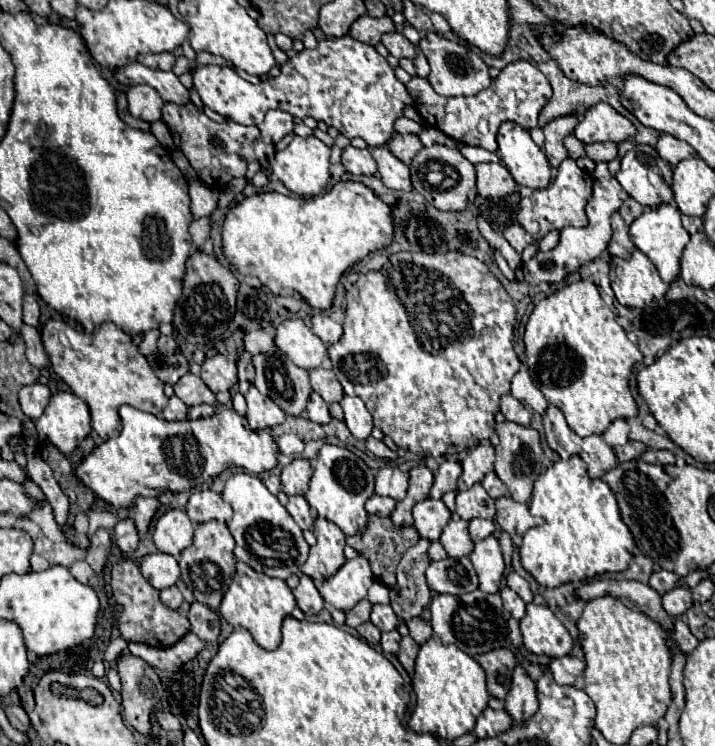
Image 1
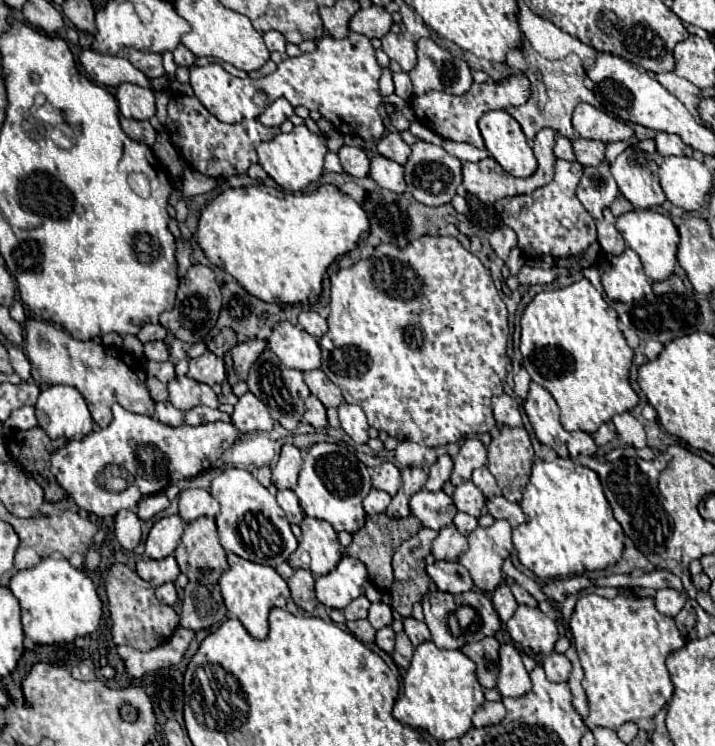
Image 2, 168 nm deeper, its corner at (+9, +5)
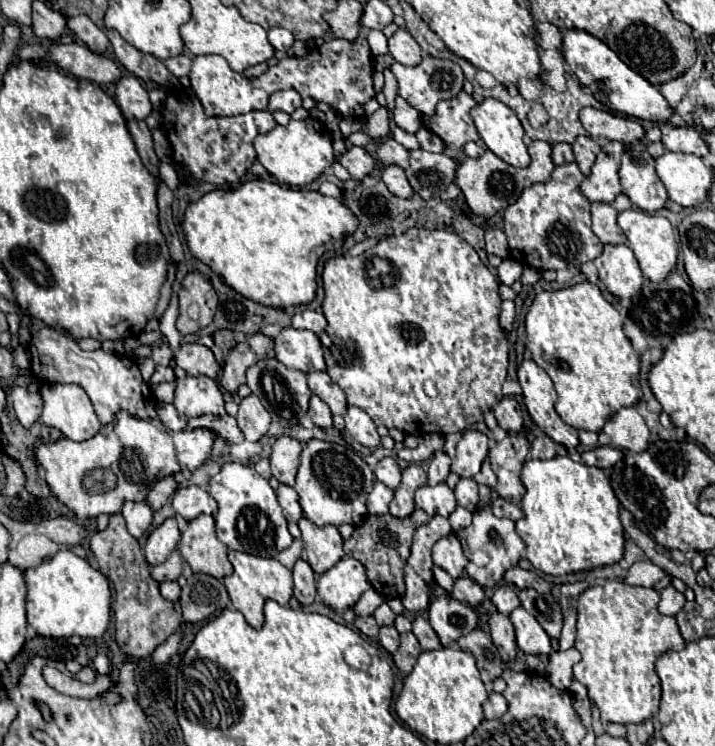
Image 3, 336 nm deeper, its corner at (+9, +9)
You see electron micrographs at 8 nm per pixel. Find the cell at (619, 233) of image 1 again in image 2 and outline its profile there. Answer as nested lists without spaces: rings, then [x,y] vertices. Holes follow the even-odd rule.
[[[610,209],[604,211],[604,219],[596,221],[596,227],[598,227],[598,243],[606,253],[620,255],[626,249],[626,243],[616,229],[616,217],[612,215]]]

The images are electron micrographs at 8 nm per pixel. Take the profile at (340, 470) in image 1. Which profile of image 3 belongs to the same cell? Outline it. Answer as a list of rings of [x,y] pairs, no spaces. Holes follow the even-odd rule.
[[[312,439],[306,443],[304,451],[302,451],[302,459],[300,459],[300,467],[298,467],[298,473],[296,473],[296,493],[300,495],[300,505],[304,509],[304,515],[316,523],[316,525],[334,525],[334,527],[340,527],[344,523],[348,525],[362,525],[368,511],[366,511],[366,497],[370,493],[370,487],[374,485],[374,473],[372,469],[368,467],[368,463],[356,455],[356,451],[348,445],[340,445],[340,443],[326,443],[326,441],[318,441],[318,439]]]

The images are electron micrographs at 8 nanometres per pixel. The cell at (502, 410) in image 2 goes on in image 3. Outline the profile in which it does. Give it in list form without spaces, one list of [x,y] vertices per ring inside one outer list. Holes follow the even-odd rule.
[[[510,397],[500,399],[498,405],[494,407],[494,417],[498,425],[508,433],[518,433],[522,429],[522,411],[516,399],[510,399]]]

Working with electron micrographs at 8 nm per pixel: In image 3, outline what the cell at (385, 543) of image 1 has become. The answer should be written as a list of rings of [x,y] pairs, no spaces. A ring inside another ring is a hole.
[[[416,509],[412,515],[404,517],[404,519],[398,519],[390,513],[386,515],[368,515],[366,521],[354,529],[352,537],[348,541],[344,541],[344,551],[346,555],[358,559],[364,567],[366,567],[366,573],[368,573],[368,581],[370,585],[374,587],[374,591],[378,591],[382,597],[402,597],[404,595],[404,579],[402,579],[402,563],[408,559],[410,555],[410,543],[412,543],[412,535],[414,531],[422,525],[422,523],[428,523],[428,515],[422,511],[422,509]]]

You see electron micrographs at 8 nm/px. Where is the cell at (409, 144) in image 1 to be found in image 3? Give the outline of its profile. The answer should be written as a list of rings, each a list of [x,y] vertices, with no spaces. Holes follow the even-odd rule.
[[[384,137],[378,143],[378,159],[384,165],[400,165],[402,169],[408,167],[408,151],[396,143],[392,137]]]

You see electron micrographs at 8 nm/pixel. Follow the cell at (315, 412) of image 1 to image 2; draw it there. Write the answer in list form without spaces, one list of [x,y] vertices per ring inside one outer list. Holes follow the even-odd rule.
[[[310,395],[310,397],[306,399],[306,413],[304,413],[304,417],[308,419],[308,423],[310,423],[312,427],[328,427],[326,407],[324,407],[314,395]]]

